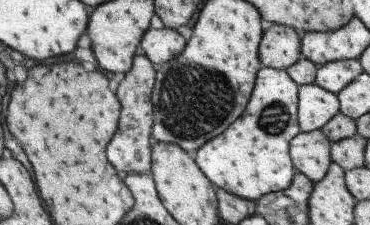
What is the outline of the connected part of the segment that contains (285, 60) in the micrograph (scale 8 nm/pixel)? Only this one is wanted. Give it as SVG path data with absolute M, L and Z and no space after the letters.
M271 25L263 31L258 47L261 63L265 67L286 70L302 57L299 35L291 27Z

